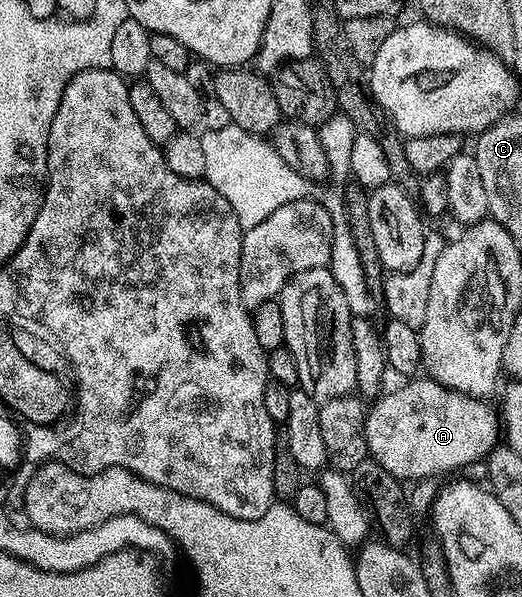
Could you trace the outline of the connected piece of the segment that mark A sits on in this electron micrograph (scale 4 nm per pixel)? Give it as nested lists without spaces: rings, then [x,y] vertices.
[[[411,378],[400,388],[384,391],[366,409],[363,417],[363,433],[370,459],[376,460],[389,474],[401,482],[423,480],[426,476],[439,476],[442,472],[455,472],[466,464],[475,464],[491,455],[501,440],[501,416],[487,405],[486,399],[469,396],[446,388],[430,378]]]

